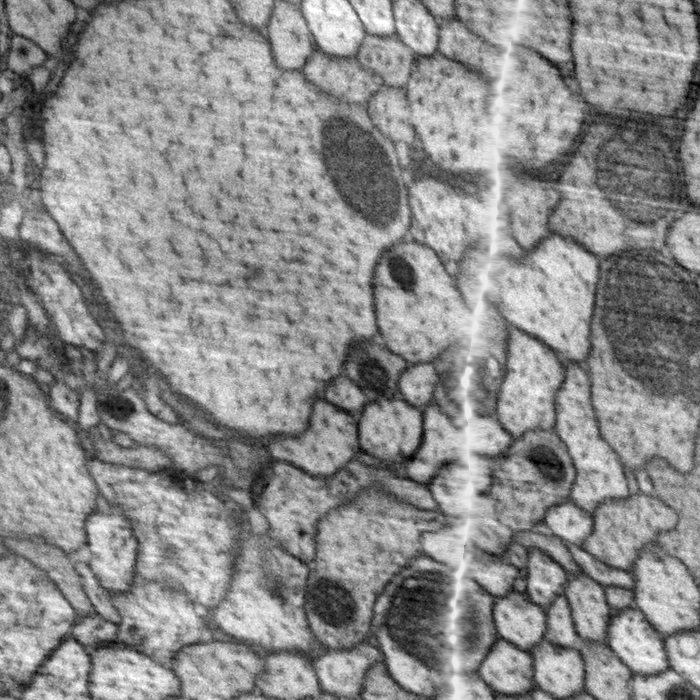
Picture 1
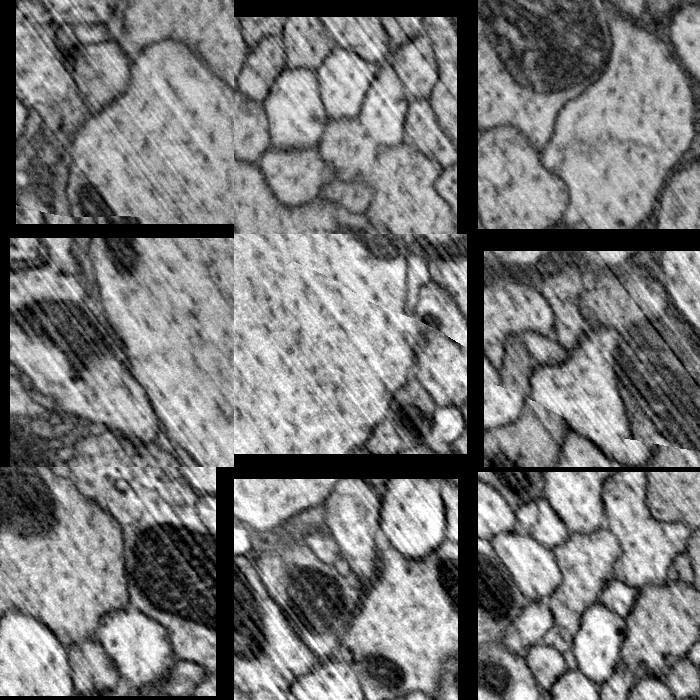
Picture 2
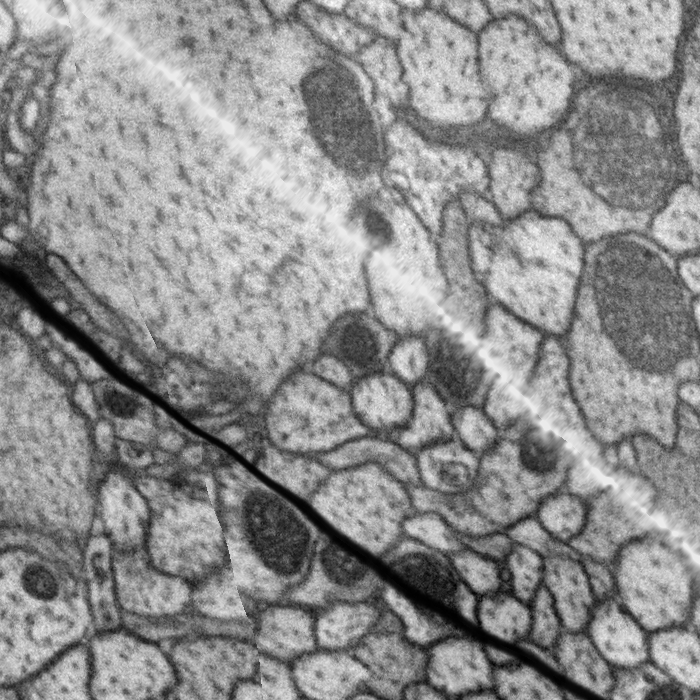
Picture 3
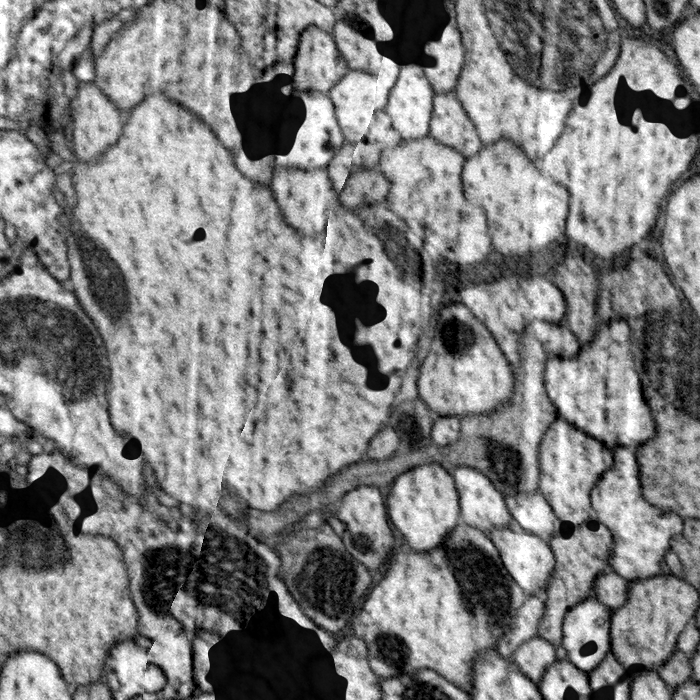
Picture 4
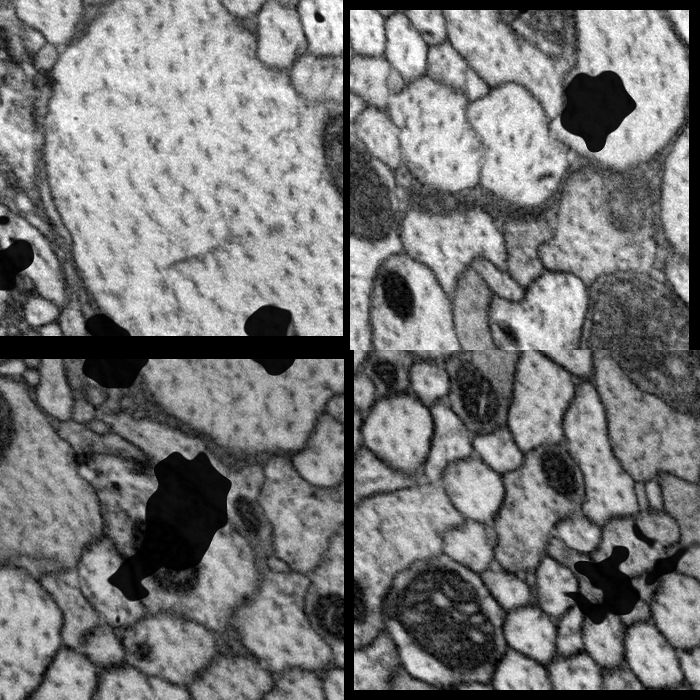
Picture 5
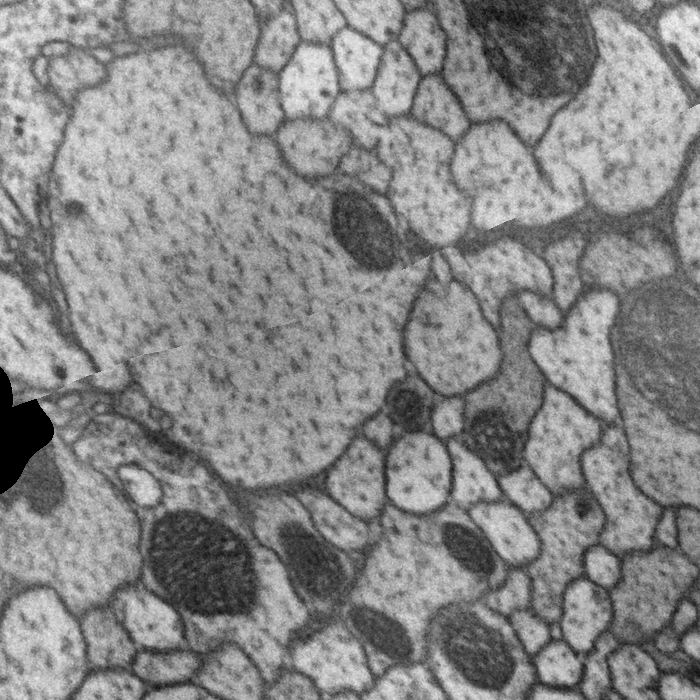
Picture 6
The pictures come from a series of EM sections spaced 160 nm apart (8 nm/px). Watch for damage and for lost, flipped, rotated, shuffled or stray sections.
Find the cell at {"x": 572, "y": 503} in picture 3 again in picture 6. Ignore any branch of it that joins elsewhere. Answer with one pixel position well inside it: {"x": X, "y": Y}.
{"x": 603, "y": 567}

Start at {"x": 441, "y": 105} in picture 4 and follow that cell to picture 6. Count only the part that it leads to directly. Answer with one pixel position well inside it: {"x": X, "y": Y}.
{"x": 434, "y": 103}

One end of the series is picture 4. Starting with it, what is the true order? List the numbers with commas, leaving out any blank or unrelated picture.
4, 2, 6, 5, 1, 3

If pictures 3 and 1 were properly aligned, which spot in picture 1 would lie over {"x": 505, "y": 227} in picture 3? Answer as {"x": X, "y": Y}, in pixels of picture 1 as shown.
{"x": 517, "y": 234}

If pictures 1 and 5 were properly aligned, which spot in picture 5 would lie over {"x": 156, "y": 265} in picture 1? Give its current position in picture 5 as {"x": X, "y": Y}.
{"x": 150, "y": 241}

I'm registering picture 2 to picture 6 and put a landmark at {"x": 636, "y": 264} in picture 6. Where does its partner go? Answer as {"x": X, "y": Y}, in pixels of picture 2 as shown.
{"x": 626, "y": 283}

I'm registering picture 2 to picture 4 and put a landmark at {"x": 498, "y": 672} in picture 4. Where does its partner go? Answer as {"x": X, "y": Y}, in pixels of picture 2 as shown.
{"x": 515, "y": 697}

